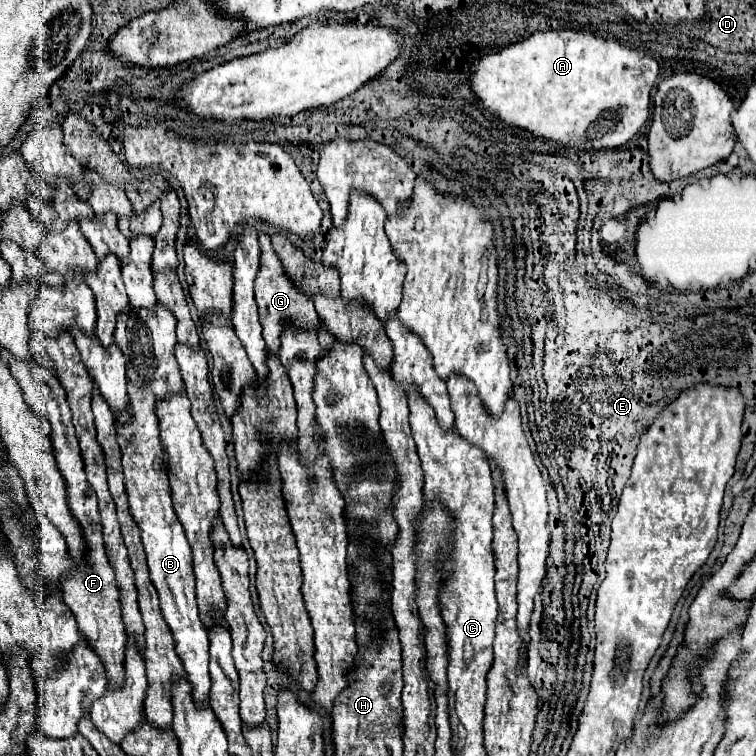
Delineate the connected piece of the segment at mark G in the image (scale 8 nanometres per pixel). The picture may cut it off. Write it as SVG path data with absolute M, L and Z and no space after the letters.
M260 230L258 232L258 242L260 242L260 250L262 250L262 258L260 258L260 270L256 274L256 282L254 282L254 294L256 294L256 304L260 310L260 322L264 328L264 340L266 340L266 350L274 352L280 346L280 334L284 330L282 322L290 322L294 326L308 326L308 328L316 328L318 326L318 314L314 310L314 302L312 296L304 294L286 274L286 270L282 268L280 258L276 256L272 244L270 244L270 236Z

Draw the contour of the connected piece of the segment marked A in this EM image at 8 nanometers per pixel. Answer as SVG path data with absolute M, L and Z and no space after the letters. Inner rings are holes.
M538 30L530 38L510 44L504 50L484 56L472 64L472 90L484 108L500 116L506 124L518 126L546 140L594 150L614 150L626 144L646 124L650 114L650 90L658 76L658 62L636 48L628 48L618 40L606 40L584 30Z

